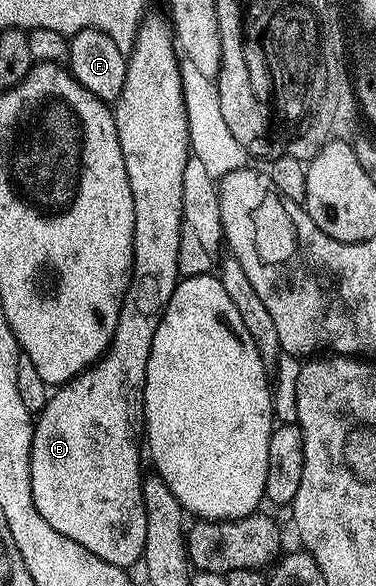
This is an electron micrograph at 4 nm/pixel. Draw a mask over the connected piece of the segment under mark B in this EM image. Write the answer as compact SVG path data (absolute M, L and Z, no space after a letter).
M147 16L138 27L138 34L134 36L134 43L128 53L126 63L127 75L123 85L123 91L113 106L114 122L116 131L120 139L120 151L124 155L124 165L128 167L128 179L133 189L134 195L134 214L136 223L134 224L134 276L130 282L130 292L122 306L122 313L118 317L118 326L114 332L114 338L110 340L110 347L106 354L100 358L89 369L85 369L79 377L73 377L65 385L55 388L52 396L47 400L42 412L37 414L34 421L34 439L32 441L32 451L30 452L30 478L32 479L32 499L36 503L36 511L44 518L53 529L60 535L80 543L92 555L104 559L108 563L118 565L124 570L129 570L130 565L134 565L143 560L146 556L146 536L148 535L148 519L146 518L146 508L142 498L142 457L144 461L144 414L146 411L146 372L148 371L148 361L152 351L153 339L156 329L160 327L164 311L172 299L174 289L180 280L178 272L178 256L180 255L180 239L184 222L182 219L182 192L184 191L184 167L192 156L189 119L185 109L184 91L181 85L181 67L179 65L180 53L176 48L176 38L172 32L172 25L165 16Z

